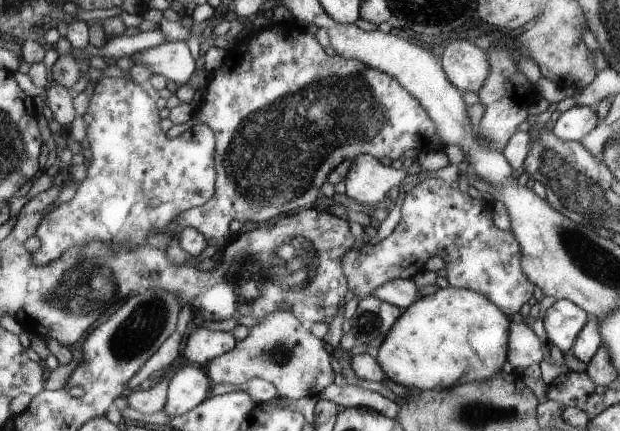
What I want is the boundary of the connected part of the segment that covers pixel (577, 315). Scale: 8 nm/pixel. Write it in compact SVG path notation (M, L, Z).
M555 300L545 311L543 319L548 344L556 345L563 354L568 353L589 318L589 313L572 301Z

